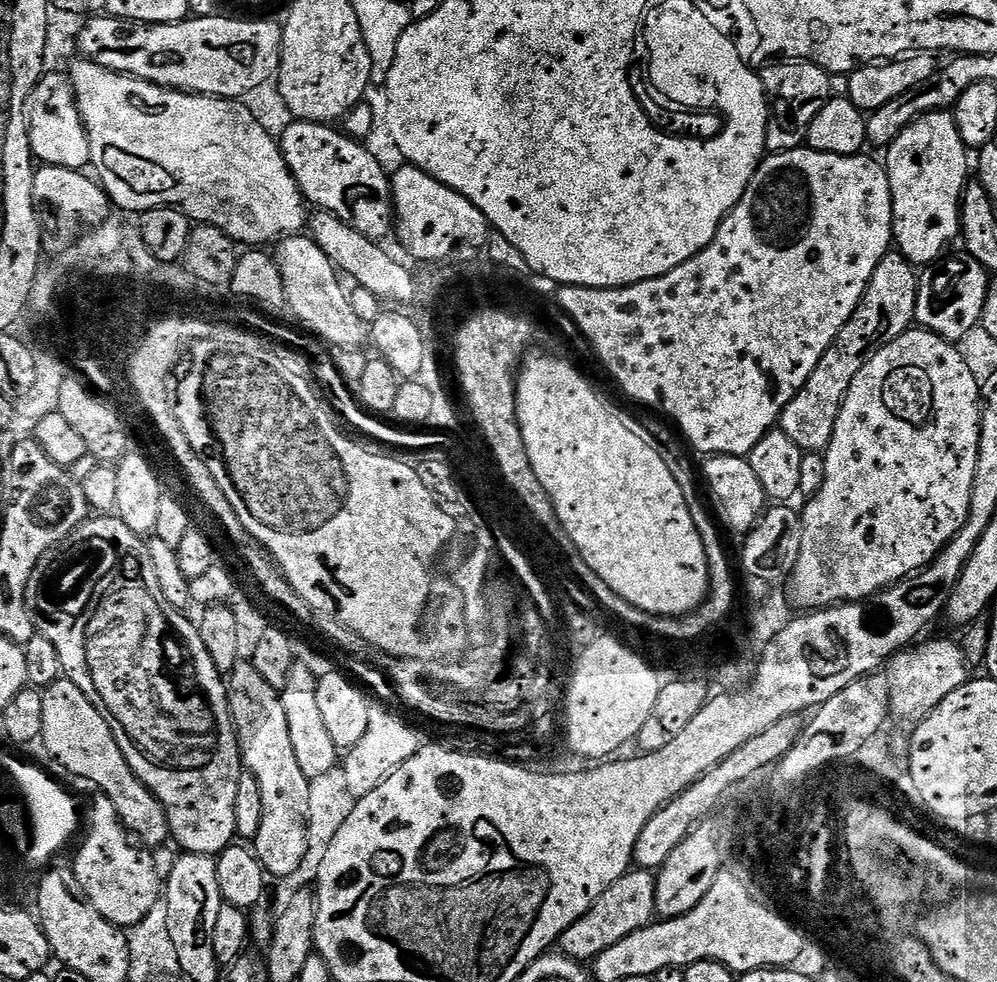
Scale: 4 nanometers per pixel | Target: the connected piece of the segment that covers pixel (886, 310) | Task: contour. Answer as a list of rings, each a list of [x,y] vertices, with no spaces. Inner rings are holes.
[[[889,250],[882,258],[882,262],[878,262],[878,266],[866,286],[864,297],[860,299],[860,305],[856,307],[854,314],[846,322],[846,326],[842,326],[842,330],[834,338],[834,342],[826,350],[826,354],[822,354],[818,366],[814,366],[814,374],[810,374],[810,378],[804,383],[802,390],[798,390],[796,397],[782,410],[778,421],[779,431],[784,432],[786,438],[790,438],[790,442],[794,442],[798,447],[804,449],[805,453],[823,454],[827,452],[830,442],[834,438],[834,426],[838,422],[838,414],[842,410],[844,399],[854,378],[858,378],[858,370],[862,370],[862,366],[866,366],[872,353],[882,350],[882,346],[894,342],[894,338],[898,338],[903,332],[909,331],[913,327],[917,279],[917,269],[911,262],[900,251]]]

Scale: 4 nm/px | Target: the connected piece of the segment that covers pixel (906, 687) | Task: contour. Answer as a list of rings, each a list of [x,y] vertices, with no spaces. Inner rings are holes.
[[[928,640],[925,644],[919,644],[897,652],[886,668],[889,713],[900,720],[911,722],[925,720],[942,701],[954,694],[954,690],[961,688],[970,679],[968,659],[957,641],[955,644],[952,640]]]

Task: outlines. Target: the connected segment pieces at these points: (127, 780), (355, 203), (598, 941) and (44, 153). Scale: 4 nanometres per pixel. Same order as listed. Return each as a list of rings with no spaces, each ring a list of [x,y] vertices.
[[[67,678],[55,680],[42,692],[42,730],[39,739],[44,740],[44,748],[72,776],[89,780],[103,795],[114,802],[120,820],[133,837],[140,836],[139,843],[155,850],[167,845],[170,840],[168,819],[164,807],[154,798],[152,791],[130,770],[130,762],[122,754],[106,718]]]
[[[296,120],[285,130],[279,133],[278,143],[280,153],[284,156],[286,166],[298,186],[298,190],[304,195],[309,205],[315,206],[319,211],[334,214],[346,226],[358,230],[358,234],[368,236],[377,242],[383,241],[383,236],[392,236],[394,232],[394,205],[392,203],[392,182],[389,173],[384,173],[382,165],[376,161],[372,152],[364,149],[361,141],[352,139],[351,136],[335,127],[326,124],[312,124],[308,120]]]
[[[630,870],[578,922],[574,922],[561,934],[558,948],[563,955],[577,962],[591,962],[604,950],[610,950],[622,938],[634,934],[640,928],[647,928],[657,915],[656,876],[648,870]]]
[[[45,71],[40,81],[32,87],[26,101],[28,137],[32,155],[41,165],[50,168],[65,168],[79,172],[92,163],[90,142],[84,129],[82,114],[76,105],[76,92],[71,79],[60,72]]]

